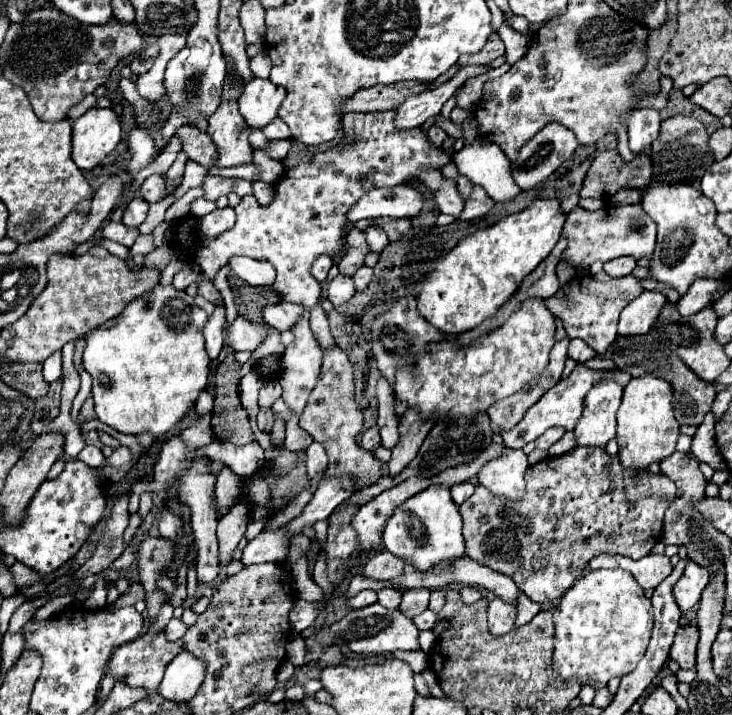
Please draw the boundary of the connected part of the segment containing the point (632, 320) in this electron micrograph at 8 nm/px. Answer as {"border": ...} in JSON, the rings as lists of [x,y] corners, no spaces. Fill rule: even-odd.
{"border":[[[642,292],[636,300],[632,300],[620,314],[618,336],[636,336],[646,334],[654,320],[658,318],[666,298],[660,292]]]}

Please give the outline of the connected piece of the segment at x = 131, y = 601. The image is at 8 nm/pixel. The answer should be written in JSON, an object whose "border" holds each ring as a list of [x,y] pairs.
{"border":[[[133,583],[130,585],[130,590],[126,594],[121,595],[113,604],[115,609],[120,609],[126,606],[134,606],[138,601],[144,600],[145,592],[140,584]]]}

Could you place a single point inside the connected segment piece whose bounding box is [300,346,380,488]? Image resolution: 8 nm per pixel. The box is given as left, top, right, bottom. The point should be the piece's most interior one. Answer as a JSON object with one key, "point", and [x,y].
{"point":[332,417]}

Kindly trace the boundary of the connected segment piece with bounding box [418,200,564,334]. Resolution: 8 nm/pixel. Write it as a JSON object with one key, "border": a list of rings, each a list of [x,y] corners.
{"border":[[[536,200],[518,214],[502,218],[490,228],[482,228],[458,242],[440,262],[438,270],[422,284],[418,312],[444,334],[462,334],[486,318],[520,288],[524,278],[550,254],[564,226],[560,200]]]}

